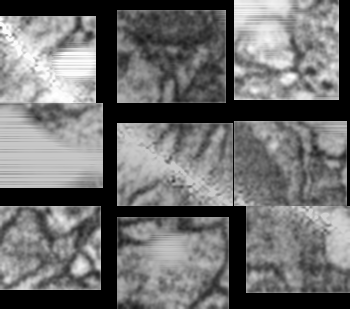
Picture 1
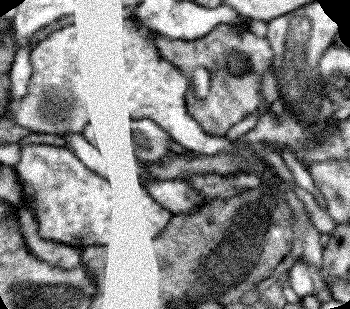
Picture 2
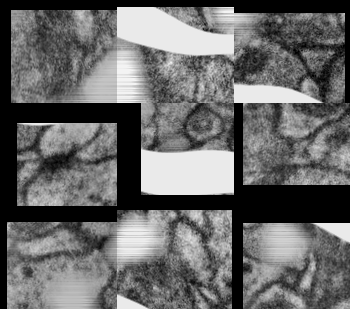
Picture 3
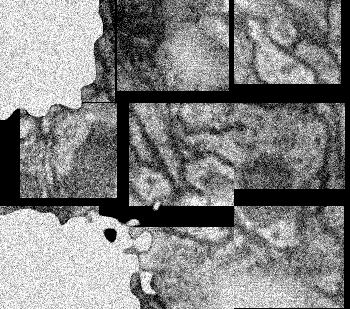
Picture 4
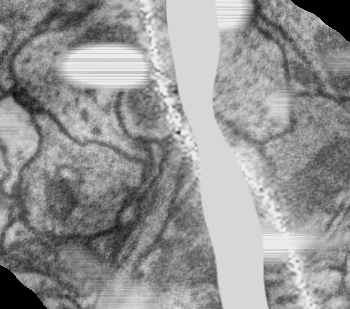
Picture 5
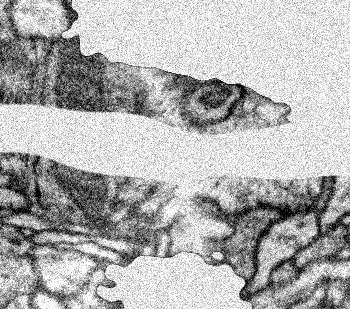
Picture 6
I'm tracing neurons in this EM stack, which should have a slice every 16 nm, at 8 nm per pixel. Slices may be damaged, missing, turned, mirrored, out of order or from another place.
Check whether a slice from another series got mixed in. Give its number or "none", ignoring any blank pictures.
none

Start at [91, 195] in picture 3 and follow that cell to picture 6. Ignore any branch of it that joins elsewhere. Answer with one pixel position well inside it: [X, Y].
[277, 114]

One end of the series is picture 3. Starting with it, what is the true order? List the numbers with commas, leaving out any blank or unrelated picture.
3, 5, 4, 1, 2, 6

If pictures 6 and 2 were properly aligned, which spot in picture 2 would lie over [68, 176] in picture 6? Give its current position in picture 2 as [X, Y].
[255, 246]

